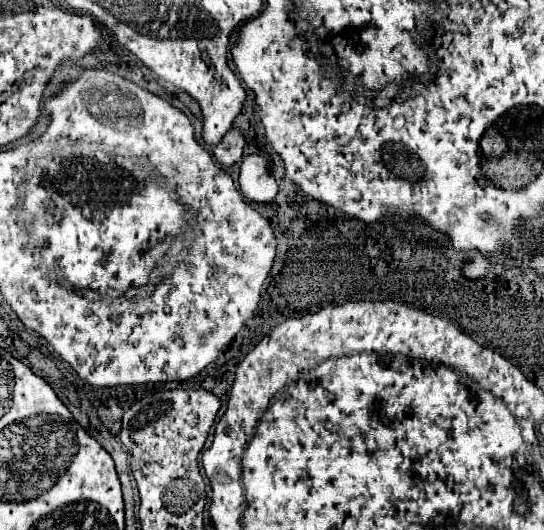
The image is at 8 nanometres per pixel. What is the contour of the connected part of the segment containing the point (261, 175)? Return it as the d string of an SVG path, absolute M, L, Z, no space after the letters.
M250 155L242 161L238 183L242 195L254 203L270 203L278 193L276 179L274 175L270 175L270 169L262 155Z

